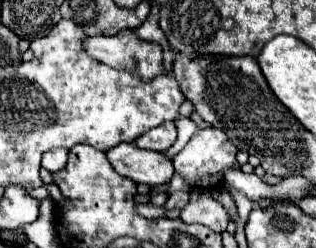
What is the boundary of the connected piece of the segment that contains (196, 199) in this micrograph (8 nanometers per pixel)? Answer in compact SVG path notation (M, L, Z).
M193 188L190 193L190 202L180 212L180 220L184 224L202 224L212 228L214 232L224 232L230 218L226 210L216 200L209 196L207 190Z

